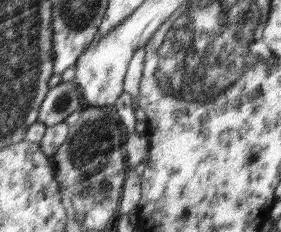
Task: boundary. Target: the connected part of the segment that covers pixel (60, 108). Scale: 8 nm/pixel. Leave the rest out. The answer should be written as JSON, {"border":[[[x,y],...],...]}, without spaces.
{"border":[[[74,82],[61,83],[50,89],[38,113],[39,122],[47,128],[65,122],[72,113],[81,111],[79,92]]]}

